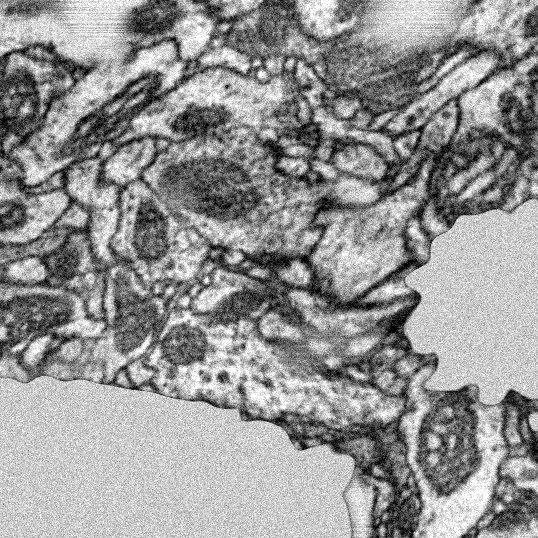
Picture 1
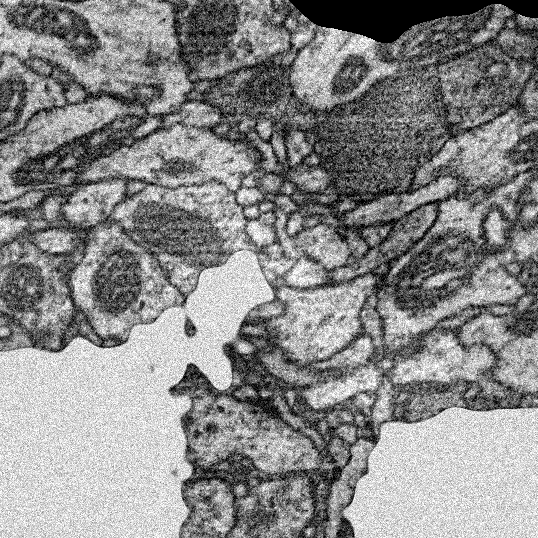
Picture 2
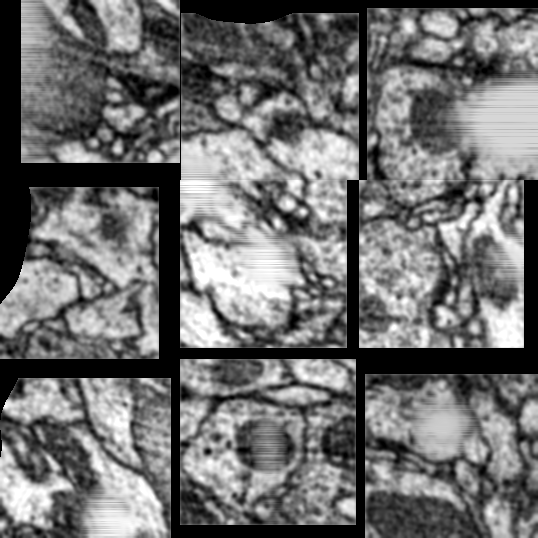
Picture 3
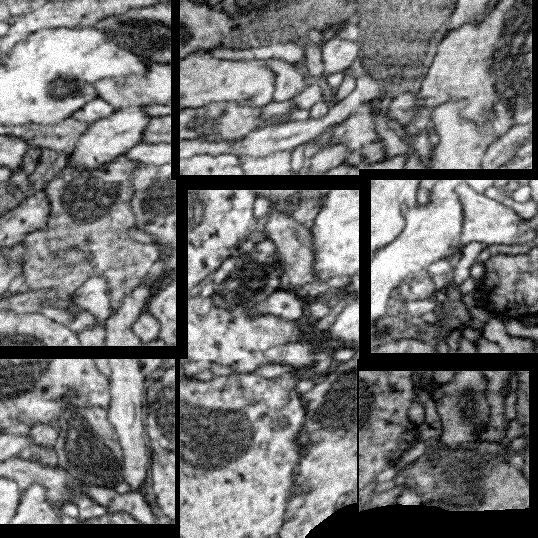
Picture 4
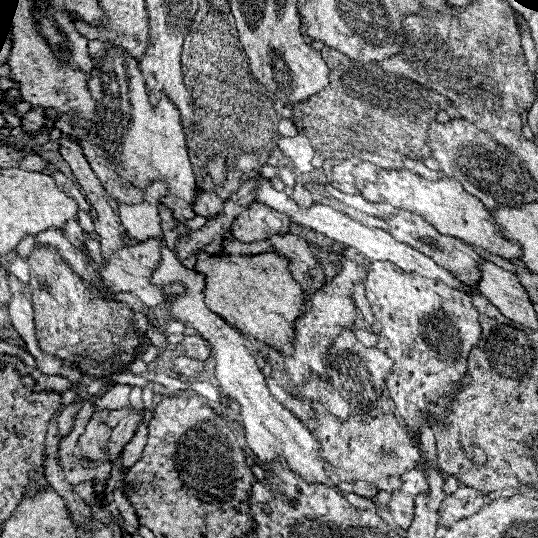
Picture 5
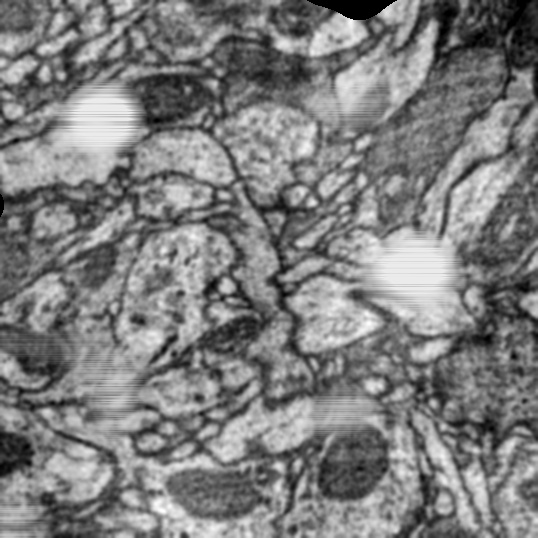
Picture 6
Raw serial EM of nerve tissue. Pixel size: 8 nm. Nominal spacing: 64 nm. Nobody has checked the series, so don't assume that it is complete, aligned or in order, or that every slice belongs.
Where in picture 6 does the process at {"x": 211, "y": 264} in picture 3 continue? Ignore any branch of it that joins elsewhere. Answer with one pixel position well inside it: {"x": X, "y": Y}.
{"x": 331, "y": 314}

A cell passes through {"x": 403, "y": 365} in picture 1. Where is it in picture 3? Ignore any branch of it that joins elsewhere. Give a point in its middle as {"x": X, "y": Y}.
{"x": 386, "y": 28}

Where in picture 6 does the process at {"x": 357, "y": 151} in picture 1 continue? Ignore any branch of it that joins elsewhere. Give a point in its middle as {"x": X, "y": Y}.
{"x": 358, "y": 247}

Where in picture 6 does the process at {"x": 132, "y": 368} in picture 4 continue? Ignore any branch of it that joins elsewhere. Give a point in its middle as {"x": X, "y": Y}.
{"x": 131, "y": 498}

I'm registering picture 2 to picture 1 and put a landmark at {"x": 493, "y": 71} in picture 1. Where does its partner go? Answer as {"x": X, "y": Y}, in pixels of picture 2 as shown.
{"x": 483, "y": 184}

